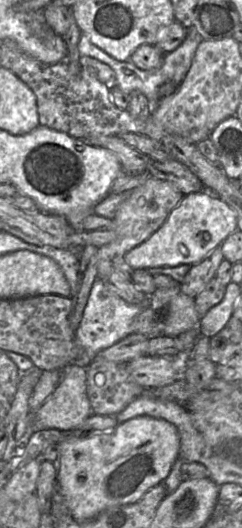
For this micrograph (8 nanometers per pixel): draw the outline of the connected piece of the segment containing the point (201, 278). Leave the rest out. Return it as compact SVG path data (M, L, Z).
M218 246L200 262L191 265L190 270L180 282L180 292L190 297L196 297L204 286L215 277L217 268L223 259L221 247Z

